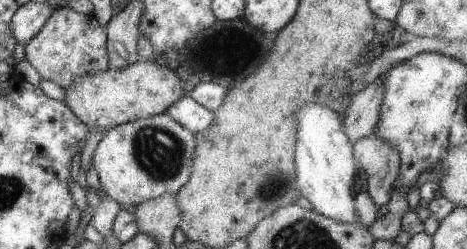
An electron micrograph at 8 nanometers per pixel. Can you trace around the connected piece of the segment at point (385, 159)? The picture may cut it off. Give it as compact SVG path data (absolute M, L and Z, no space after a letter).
M376 135L354 141L354 161L362 170L363 184L370 199L386 208L391 201L393 184L400 176L400 157L390 143Z

